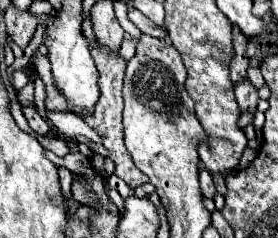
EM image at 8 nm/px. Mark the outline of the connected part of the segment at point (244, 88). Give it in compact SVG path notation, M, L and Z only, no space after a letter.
M242 78L238 84L236 84L236 90L234 90L234 94L236 94L236 102L240 104L240 108L242 108L242 112L244 110L256 110L256 102L258 102L258 90L256 90L256 86L252 86L252 82L248 80L248 78Z

